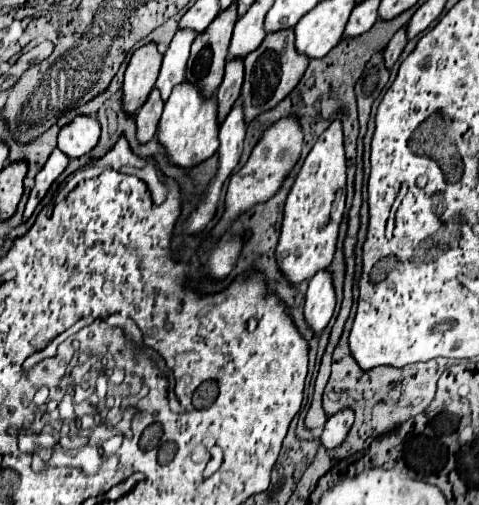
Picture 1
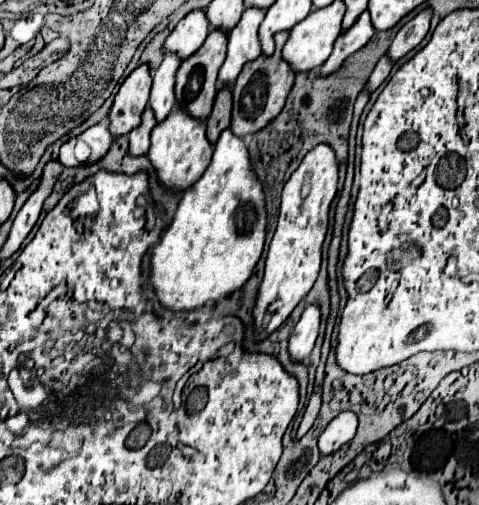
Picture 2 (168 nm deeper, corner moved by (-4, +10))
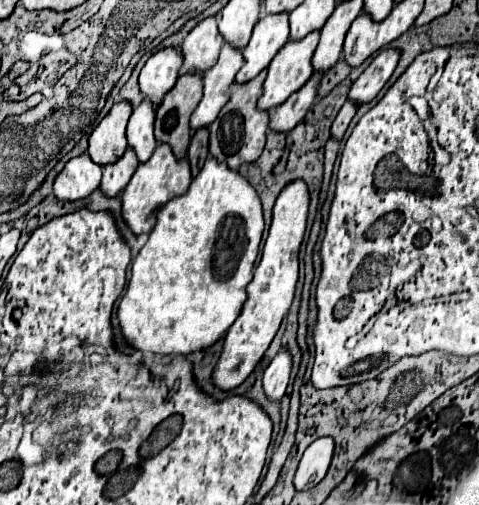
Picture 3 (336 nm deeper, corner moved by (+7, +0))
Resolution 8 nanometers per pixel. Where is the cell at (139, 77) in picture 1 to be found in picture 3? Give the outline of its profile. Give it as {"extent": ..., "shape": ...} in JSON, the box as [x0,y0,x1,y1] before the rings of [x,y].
{"extent":[88,102,132,166],"shape":[[[120,102],[112,106],[108,116],[98,124],[98,128],[90,136],[88,156],[92,158],[92,162],[106,166],[106,164],[114,164],[118,158],[124,156],[128,148],[124,130],[130,114],[132,114],[132,106],[128,102]]]}

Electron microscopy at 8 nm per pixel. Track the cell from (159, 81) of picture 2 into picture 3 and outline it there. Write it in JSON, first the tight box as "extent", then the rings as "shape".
{"extent":[128,102,156,164],"shape":[[[142,102],[130,116],[128,124],[128,146],[134,150],[140,164],[148,162],[156,148],[154,138],[154,114],[148,102]]]}

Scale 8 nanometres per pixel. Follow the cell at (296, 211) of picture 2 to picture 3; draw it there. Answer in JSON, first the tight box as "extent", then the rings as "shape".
{"extent":[210,182,308,392],"shape":[[[290,182],[278,196],[274,204],[274,214],[272,214],[272,224],[270,232],[264,244],[262,260],[254,272],[252,282],[248,284],[248,300],[244,304],[244,310],[236,318],[236,322],[230,326],[226,338],[224,338],[224,348],[220,354],[220,360],[210,376],[210,382],[222,390],[230,392],[238,388],[256,368],[264,352],[268,350],[272,338],[276,336],[282,318],[286,316],[292,300],[294,300],[294,290],[298,282],[298,250],[304,238],[306,230],[306,218],[308,218],[308,188],[304,182]]]}

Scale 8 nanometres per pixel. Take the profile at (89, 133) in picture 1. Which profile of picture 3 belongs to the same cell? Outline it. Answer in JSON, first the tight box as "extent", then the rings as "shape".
{"extent":[54,154,102,202],"shape":[[[88,154],[72,158],[54,182],[54,196],[62,202],[88,198],[100,186],[102,166],[96,166]]]}

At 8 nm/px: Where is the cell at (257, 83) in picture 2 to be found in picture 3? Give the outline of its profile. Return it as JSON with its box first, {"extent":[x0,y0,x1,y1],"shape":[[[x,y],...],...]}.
{"extent":[208,72,268,170],"shape":[[[266,72],[256,76],[252,82],[246,82],[246,86],[232,84],[230,100],[218,112],[218,118],[208,126],[210,132],[208,152],[212,158],[226,164],[230,170],[238,170],[240,164],[244,162],[256,162],[264,150],[266,132],[268,132],[268,112],[256,110],[256,98],[260,96],[260,84],[264,82],[264,78]]]}

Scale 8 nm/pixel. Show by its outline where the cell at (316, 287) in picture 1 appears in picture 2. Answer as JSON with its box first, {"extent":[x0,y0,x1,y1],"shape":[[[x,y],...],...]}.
{"extent":[289,304,321,362],"shape":[[[309,304],[297,322],[291,338],[289,338],[289,352],[295,360],[307,362],[305,358],[311,354],[315,340],[319,336],[319,324],[321,324],[321,308],[319,304]]]}

